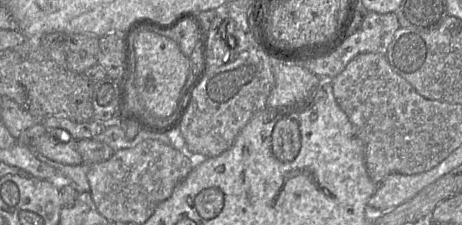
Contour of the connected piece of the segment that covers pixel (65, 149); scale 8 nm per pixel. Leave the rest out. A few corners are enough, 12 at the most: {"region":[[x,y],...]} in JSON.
{"region":[[64,129],[46,132],[43,156],[66,165],[80,165],[77,141]]}

